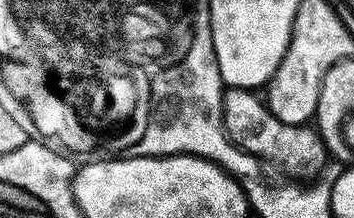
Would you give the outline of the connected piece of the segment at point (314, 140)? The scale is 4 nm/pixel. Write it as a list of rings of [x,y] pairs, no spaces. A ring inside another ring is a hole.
[[[228,86],[224,89],[223,131],[227,133],[227,140],[264,163],[276,162],[285,173],[295,177],[292,179],[318,179],[322,175],[319,173],[322,172],[323,165],[329,162],[327,146],[318,129],[307,124],[294,126],[277,120],[266,101],[255,94],[258,93],[252,92],[246,86]]]

